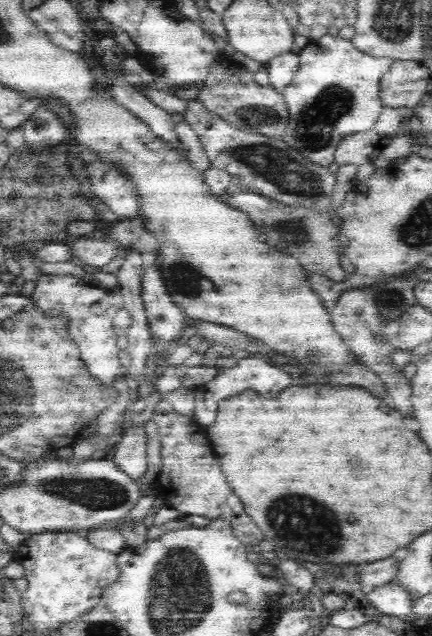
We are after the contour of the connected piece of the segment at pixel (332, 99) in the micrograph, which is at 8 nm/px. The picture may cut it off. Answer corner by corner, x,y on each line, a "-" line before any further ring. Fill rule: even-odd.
325,35
319,43
311,41
299,51
299,69
293,83
283,89
291,115
281,139
315,163
331,165
345,137
367,133
375,127
385,107
381,99
381,81
391,65
391,59
365,55
357,51
351,41
341,37

